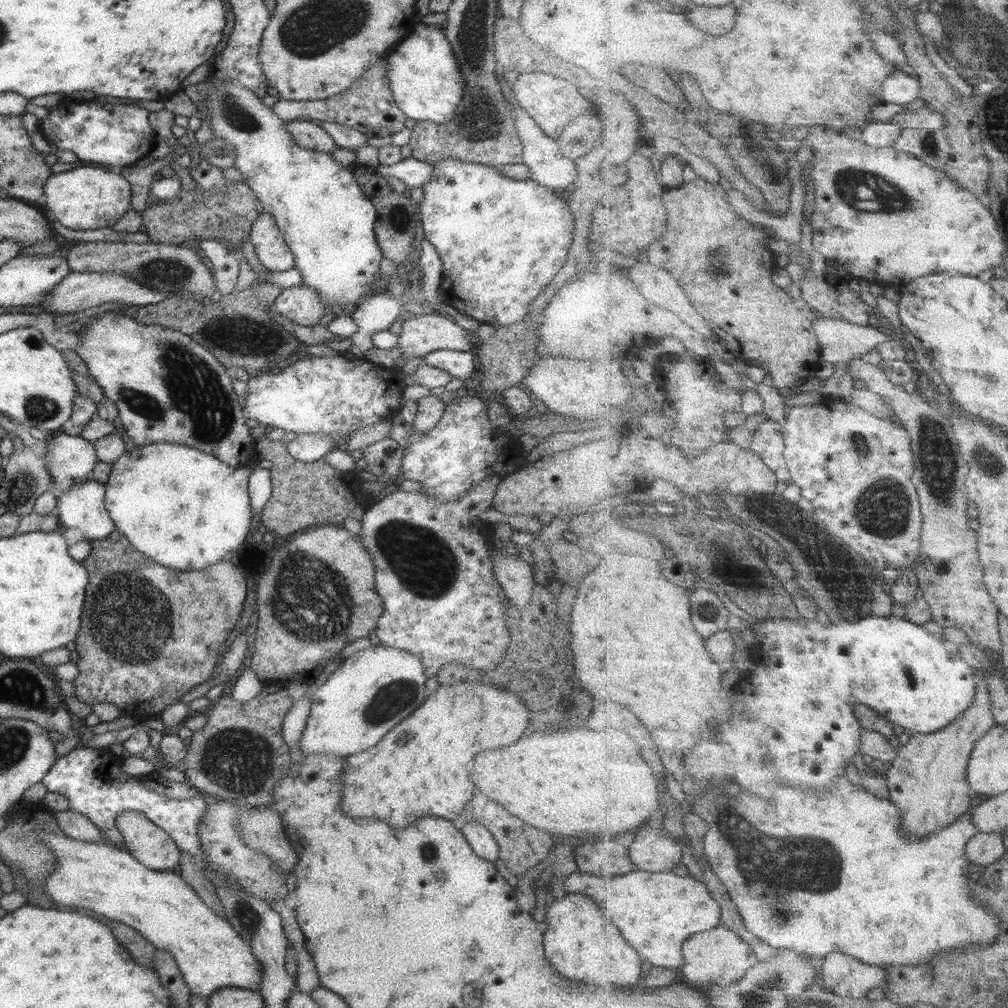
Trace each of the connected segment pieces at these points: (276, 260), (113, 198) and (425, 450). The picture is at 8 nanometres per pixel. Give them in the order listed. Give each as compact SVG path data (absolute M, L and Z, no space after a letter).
M260 213L251 224L249 238L257 260L268 271L283 272L294 268L293 255L278 233L275 220L268 213Z
M91 166L58 168L46 180L41 202L45 215L67 229L73 231L112 229L128 210L130 189L125 178L110 170Z
M471 396L471 398L453 400L444 406L443 414L433 428L422 433L416 433L413 426L407 430L407 447L404 448L404 453L401 456L400 470L405 480L421 483L419 491L424 492L426 496L436 502L458 500L473 485L481 483L486 478L502 474L506 476L525 465L522 463L522 456L525 453L520 451L516 439L502 430L491 428L489 419L487 419L486 405L479 397Z

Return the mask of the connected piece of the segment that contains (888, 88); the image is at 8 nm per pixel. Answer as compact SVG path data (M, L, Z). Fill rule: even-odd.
M895 70L884 82L882 100L893 104L909 104L920 97L920 80L900 70Z

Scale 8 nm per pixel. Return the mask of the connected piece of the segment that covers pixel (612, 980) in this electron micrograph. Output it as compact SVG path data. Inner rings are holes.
M569 894L547 907L542 924L542 945L549 964L565 978L587 985L637 989L640 986L641 956L627 944L615 924L605 924L597 906L579 894Z

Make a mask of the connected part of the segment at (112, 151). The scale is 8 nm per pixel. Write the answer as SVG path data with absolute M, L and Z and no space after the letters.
M83 101L76 104L62 102L45 104L47 116L38 122L38 129L55 144L58 150L72 152L78 161L97 162L110 167L122 167L149 159L154 135L148 121L148 111L123 104L101 104Z

